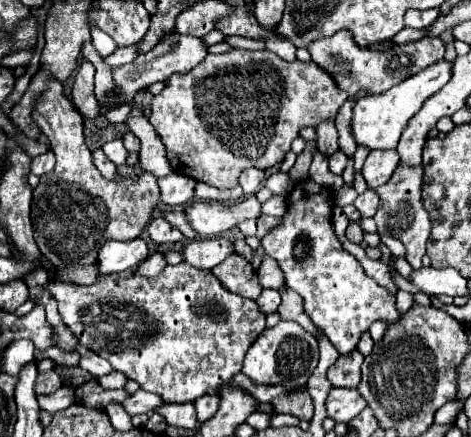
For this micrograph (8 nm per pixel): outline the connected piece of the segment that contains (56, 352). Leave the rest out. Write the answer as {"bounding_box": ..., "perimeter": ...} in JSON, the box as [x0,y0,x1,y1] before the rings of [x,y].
{"bounding_box":[34,346,80,366],"perimeter":[[[53,346],[45,351],[35,350],[34,362],[39,363],[40,361],[51,358],[59,365],[65,366],[78,366],[80,361],[80,355],[77,352],[66,352],[59,349],[57,346]]]}

